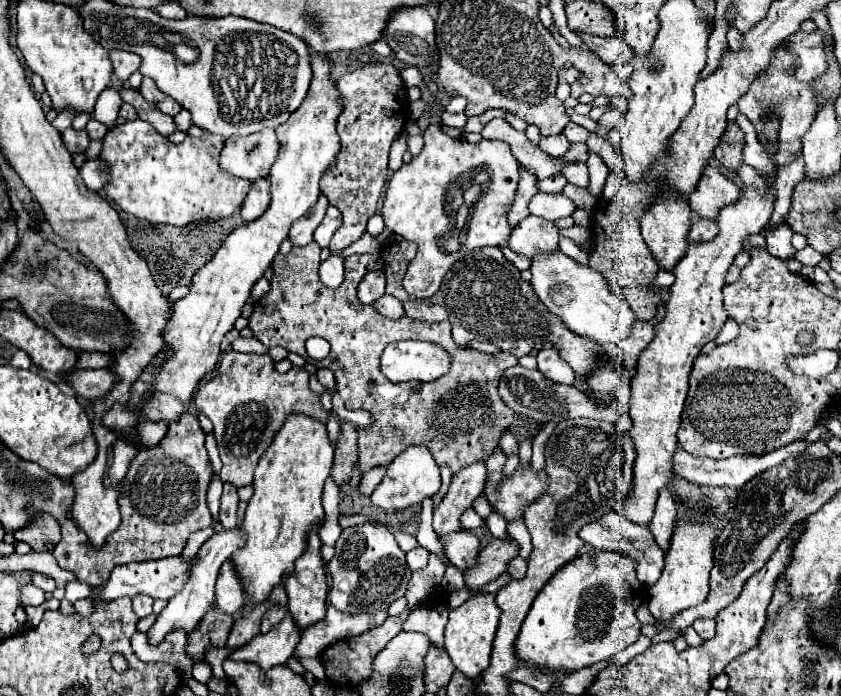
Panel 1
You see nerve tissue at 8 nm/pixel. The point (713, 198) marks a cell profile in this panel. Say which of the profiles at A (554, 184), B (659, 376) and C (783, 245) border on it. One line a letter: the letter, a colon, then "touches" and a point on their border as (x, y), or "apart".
A: apart
B: touches (728, 204)
C: apart

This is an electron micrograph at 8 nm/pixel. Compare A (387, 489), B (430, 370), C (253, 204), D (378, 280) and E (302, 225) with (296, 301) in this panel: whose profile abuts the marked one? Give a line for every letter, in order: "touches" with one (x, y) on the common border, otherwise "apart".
A: touches (417, 445)
B: touches (414, 380)
C: apart
D: touches (359, 284)
E: touches (303, 245)

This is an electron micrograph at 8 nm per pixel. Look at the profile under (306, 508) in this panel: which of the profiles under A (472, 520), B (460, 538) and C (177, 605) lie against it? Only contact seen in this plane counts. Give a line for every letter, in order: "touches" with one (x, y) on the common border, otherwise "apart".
A: apart
B: apart
C: touches (242, 545)

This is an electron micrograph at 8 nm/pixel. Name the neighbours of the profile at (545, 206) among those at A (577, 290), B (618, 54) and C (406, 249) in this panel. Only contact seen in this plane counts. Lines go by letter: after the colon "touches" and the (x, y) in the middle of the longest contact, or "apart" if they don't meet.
A: apart
B: apart
C: apart

